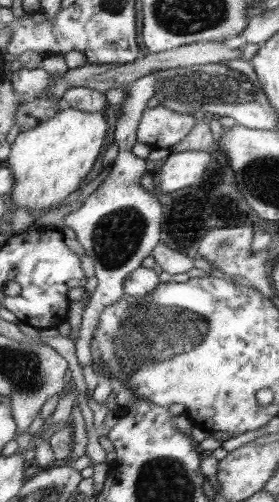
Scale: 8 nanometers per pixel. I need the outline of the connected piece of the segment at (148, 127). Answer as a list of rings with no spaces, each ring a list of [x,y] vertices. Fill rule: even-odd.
[[[160,105],[147,107],[137,129],[137,141],[170,150],[190,134],[197,122],[196,115],[178,114]]]

